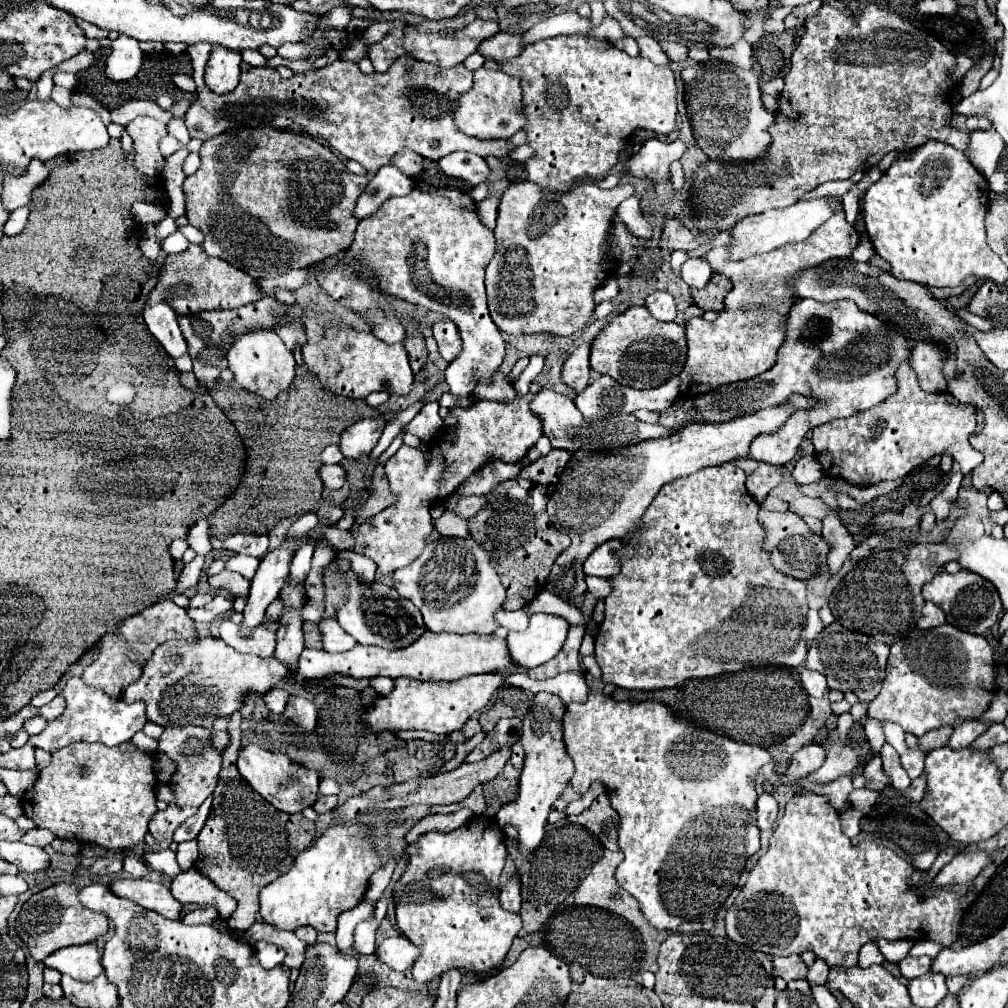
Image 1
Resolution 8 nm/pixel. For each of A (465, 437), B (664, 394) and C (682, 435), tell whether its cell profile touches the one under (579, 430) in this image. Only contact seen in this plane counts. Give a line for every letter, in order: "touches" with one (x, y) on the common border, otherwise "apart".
A: touches (536, 415)
B: touches (596, 417)
C: touches (622, 445)

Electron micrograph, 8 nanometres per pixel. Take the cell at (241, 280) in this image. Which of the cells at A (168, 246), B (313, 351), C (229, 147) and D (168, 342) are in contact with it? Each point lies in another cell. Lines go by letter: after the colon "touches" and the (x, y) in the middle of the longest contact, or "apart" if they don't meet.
A: touches (179, 251)
B: apart
C: touches (228, 263)
D: touches (167, 302)

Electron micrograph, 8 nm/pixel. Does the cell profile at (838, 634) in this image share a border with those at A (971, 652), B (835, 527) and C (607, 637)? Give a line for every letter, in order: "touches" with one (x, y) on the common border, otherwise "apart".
A: touches (884, 676)
B: apart
C: touches (806, 654)

